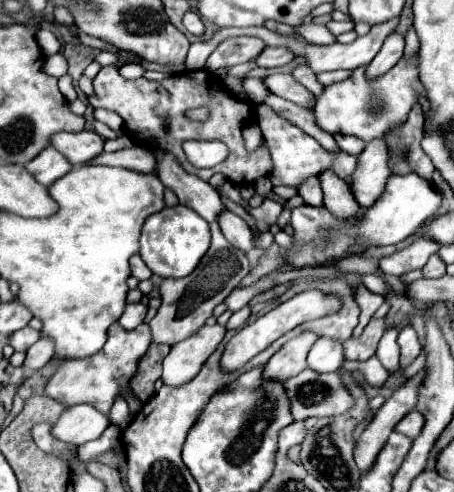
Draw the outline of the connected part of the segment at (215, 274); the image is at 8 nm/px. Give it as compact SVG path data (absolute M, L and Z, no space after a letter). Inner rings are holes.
M216 222L210 224L210 230L212 230L212 244L208 248L208 252L204 254L204 258L200 260L198 268L192 274L188 274L186 278L180 278L180 280L168 278L160 284L162 306L158 308L158 314L154 316L154 320L150 322L152 342L174 346L180 340L186 340L188 336L198 332L206 324L206 320L212 316L212 310L220 302L224 302L224 298L234 288L238 288L242 278L250 272L246 254L230 246L230 242L224 238L224 234Z

